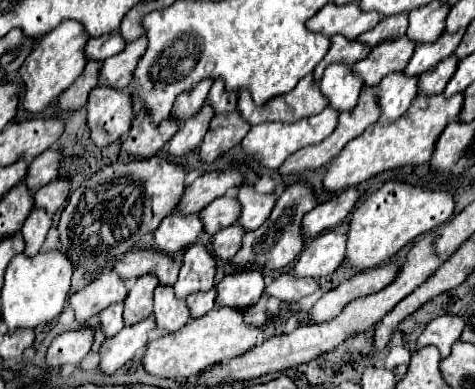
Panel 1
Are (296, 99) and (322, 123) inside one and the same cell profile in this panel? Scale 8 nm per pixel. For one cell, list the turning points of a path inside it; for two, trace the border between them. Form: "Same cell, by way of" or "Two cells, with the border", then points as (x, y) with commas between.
Two cells, with the border (252, 127), (264, 124), (265, 122), (298, 122), (303, 118), (310, 118), (321, 114), (328, 107)

